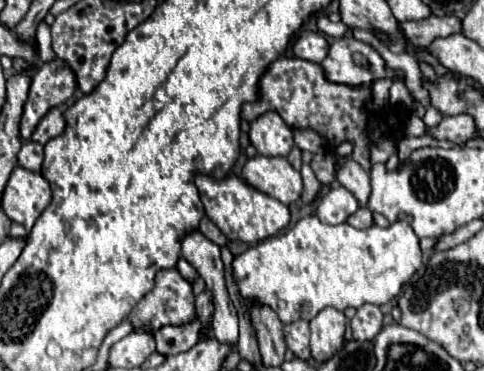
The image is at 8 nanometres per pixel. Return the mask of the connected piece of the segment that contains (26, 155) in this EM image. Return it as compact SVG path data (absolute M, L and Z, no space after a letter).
M34 140L24 142L22 150L18 152L18 164L26 170L32 170L32 172L40 172L42 158L44 158L44 146Z

